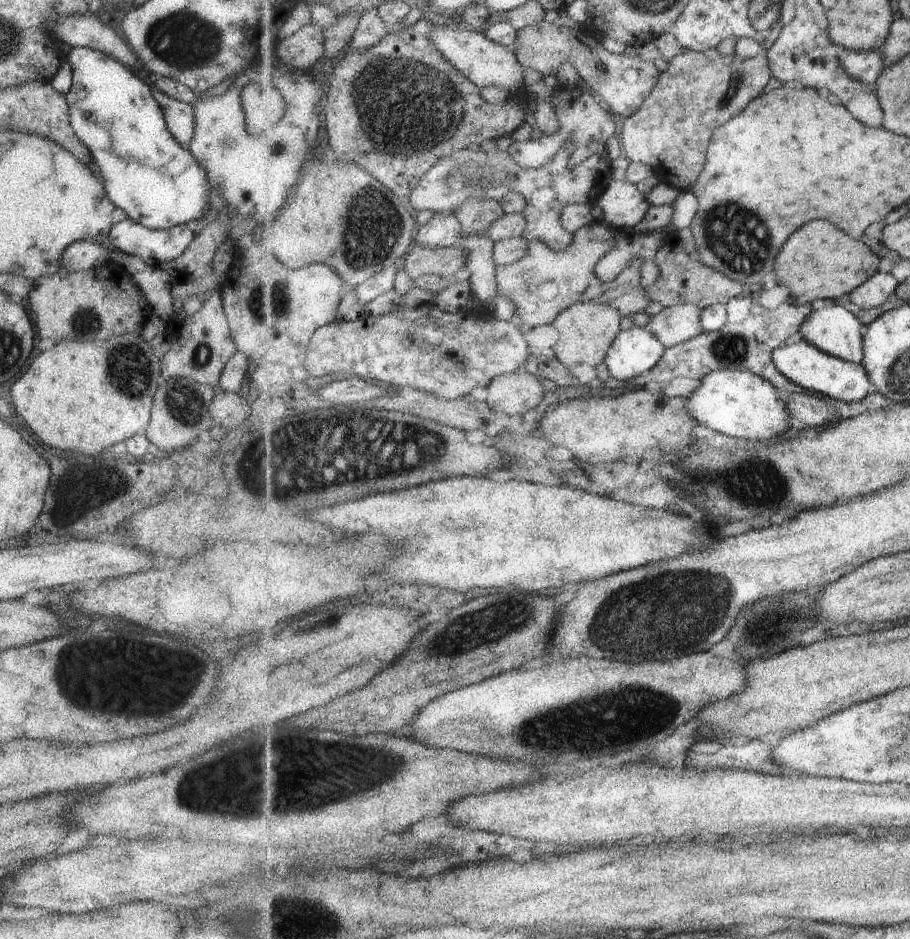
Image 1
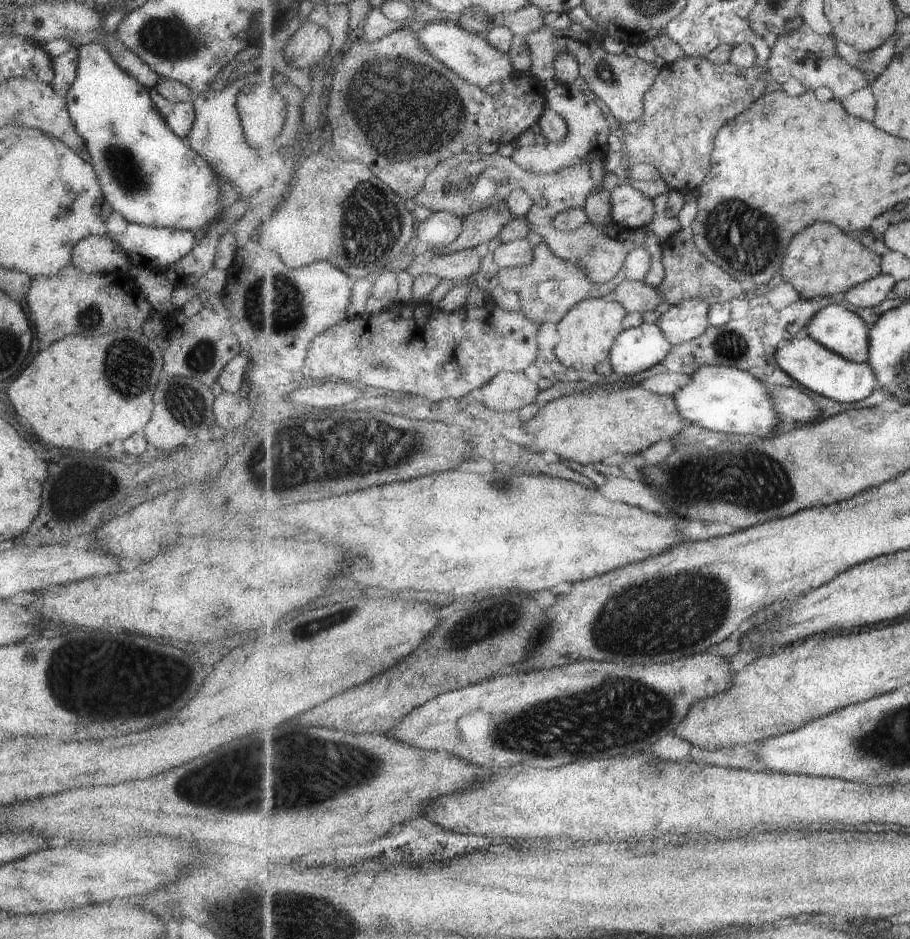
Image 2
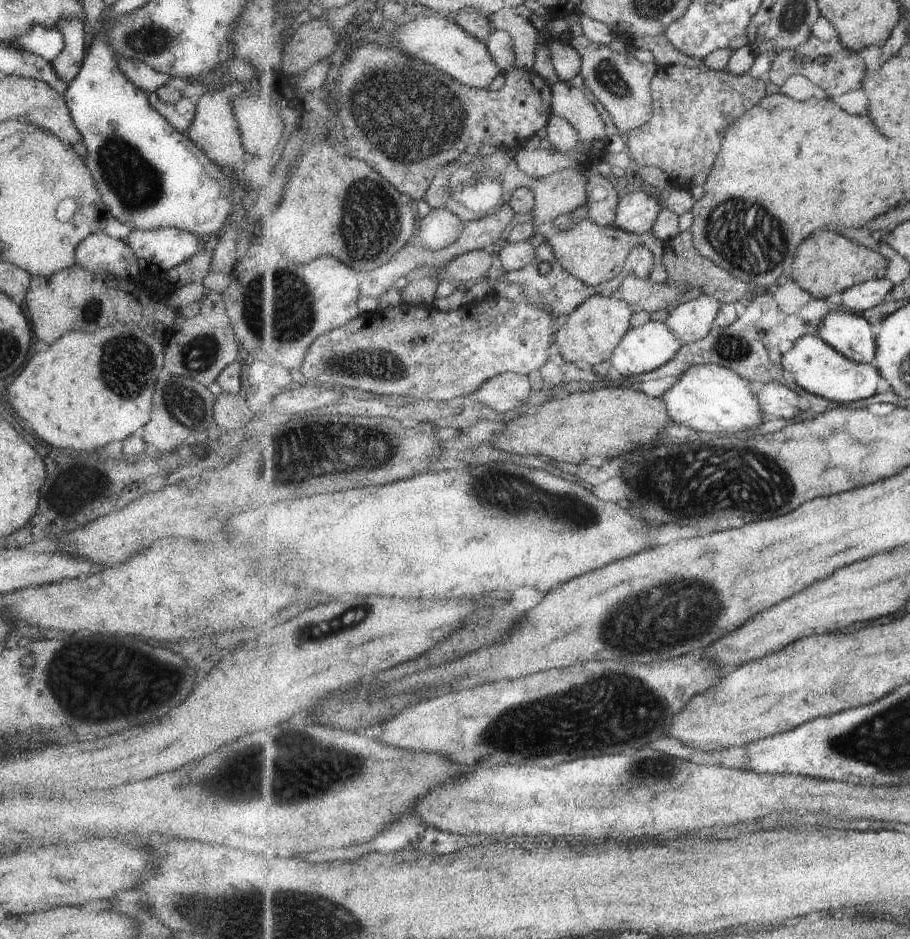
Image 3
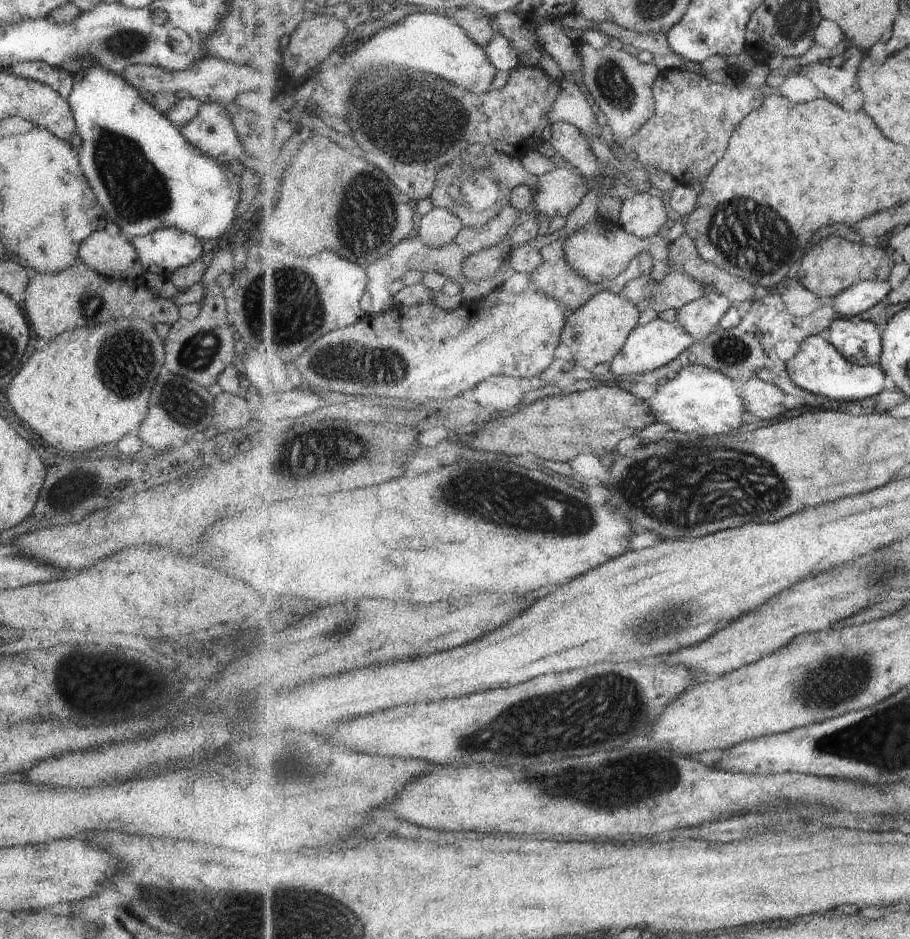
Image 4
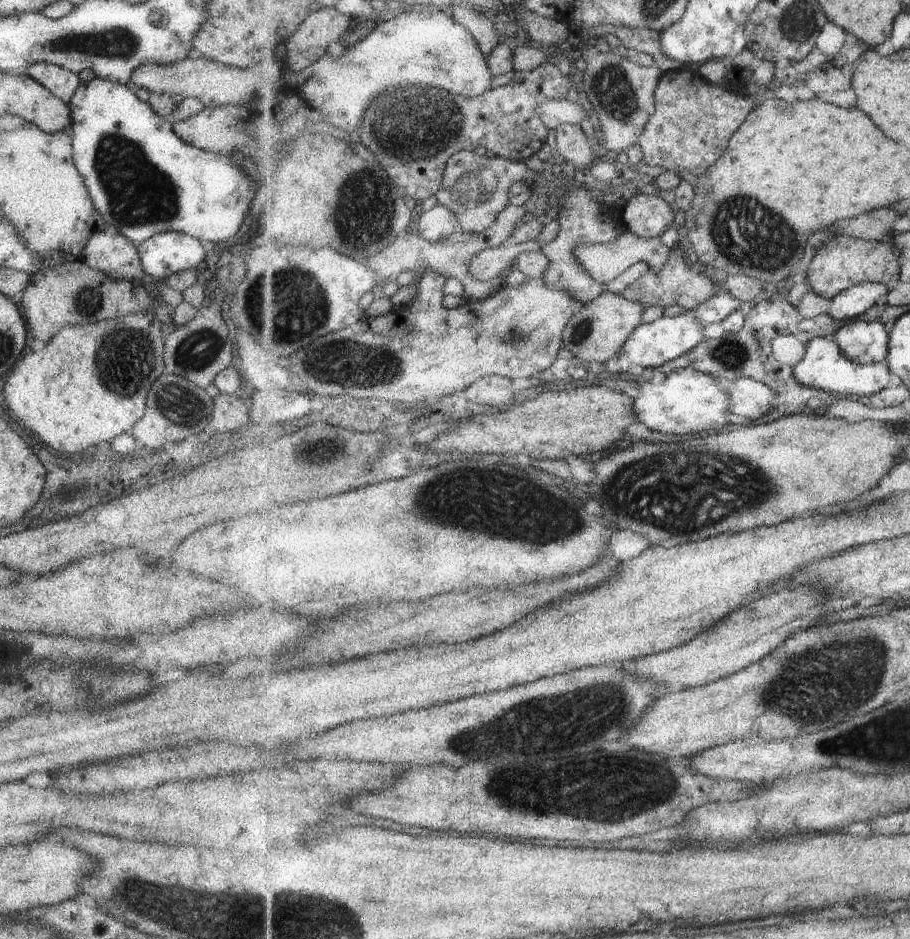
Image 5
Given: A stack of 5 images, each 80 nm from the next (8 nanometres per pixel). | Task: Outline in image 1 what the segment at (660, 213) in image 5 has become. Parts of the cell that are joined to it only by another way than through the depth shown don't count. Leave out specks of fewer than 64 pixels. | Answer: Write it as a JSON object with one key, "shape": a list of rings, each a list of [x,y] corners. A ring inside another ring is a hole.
{"shape":[[[612,180],[607,190],[599,197],[597,204],[604,212],[605,223],[615,230],[633,230],[648,215],[650,202],[639,192],[639,188],[627,180]]]}

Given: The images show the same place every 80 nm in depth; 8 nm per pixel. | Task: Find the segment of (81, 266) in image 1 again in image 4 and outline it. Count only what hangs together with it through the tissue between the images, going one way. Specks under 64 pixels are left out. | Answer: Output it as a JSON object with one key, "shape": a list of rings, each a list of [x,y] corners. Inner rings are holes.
{"shape":[[[103,229],[93,231],[86,236],[79,245],[78,260],[86,264],[87,268],[96,271],[101,276],[113,280],[133,280],[140,278],[143,272],[140,260],[130,239],[118,235],[109,235]]]}

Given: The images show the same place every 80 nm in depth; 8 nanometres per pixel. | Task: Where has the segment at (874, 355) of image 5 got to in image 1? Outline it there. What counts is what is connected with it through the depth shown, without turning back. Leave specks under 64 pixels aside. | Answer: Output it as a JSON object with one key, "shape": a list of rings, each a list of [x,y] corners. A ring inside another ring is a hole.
{"shape":[[[835,303],[833,308],[815,310],[801,326],[801,332],[803,332],[803,336],[805,336],[806,341],[809,341],[809,344],[814,344],[823,352],[850,363],[863,362],[865,329],[866,327],[863,326],[857,316],[841,303]]]}

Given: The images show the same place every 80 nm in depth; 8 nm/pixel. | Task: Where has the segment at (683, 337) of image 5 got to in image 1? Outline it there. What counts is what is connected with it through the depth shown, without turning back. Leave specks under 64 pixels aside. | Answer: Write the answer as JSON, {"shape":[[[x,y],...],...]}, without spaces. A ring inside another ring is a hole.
{"shape":[[[647,328],[621,331],[604,360],[616,380],[631,380],[655,368],[663,358],[665,345]]]}

